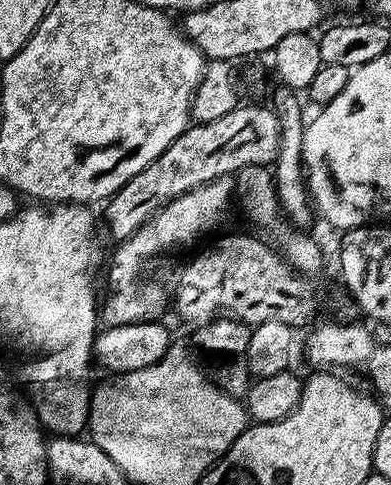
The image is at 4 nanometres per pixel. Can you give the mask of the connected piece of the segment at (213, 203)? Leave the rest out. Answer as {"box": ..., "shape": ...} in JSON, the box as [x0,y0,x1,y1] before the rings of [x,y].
{"box":[99,177,235,328],"shape":[[[221,177],[217,181],[200,185],[183,195],[179,195],[179,199],[167,203],[167,207],[163,207],[152,219],[143,223],[143,227],[139,227],[139,231],[135,231],[135,235],[131,235],[126,241],[120,242],[116,246],[117,250],[113,253],[113,266],[109,269],[109,294],[106,297],[104,294],[99,305],[100,324],[113,328],[123,327],[125,324],[143,324],[145,321],[160,322],[165,317],[163,316],[165,313],[165,289],[153,281],[145,281],[144,275],[141,274],[145,269],[145,264],[152,257],[159,256],[160,253],[169,253],[172,249],[179,248],[180,245],[189,245],[196,237],[201,237],[204,233],[219,228],[229,205],[231,209],[231,202],[234,197],[235,185],[229,177]]]}

